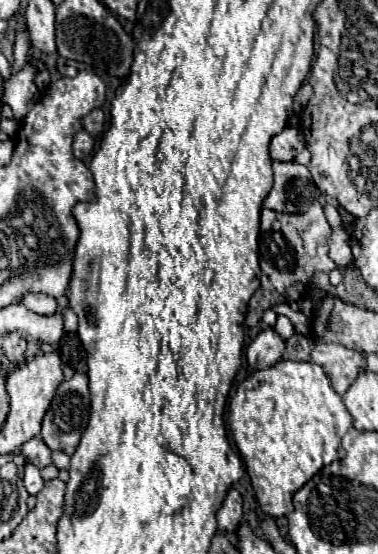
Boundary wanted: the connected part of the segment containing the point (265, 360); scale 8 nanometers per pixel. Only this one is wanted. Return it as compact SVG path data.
M265 327L247 347L247 361L253 369L271 367L281 361L283 351L285 351L285 341L281 339L281 335L275 329Z

